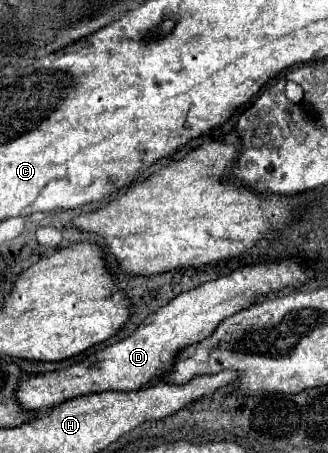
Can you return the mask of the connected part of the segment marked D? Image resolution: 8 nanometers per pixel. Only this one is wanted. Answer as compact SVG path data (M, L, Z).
M300 260L243 265L228 276L216 278L212 282L204 282L194 290L182 292L166 306L150 314L128 338L110 344L106 348L100 348L94 354L94 358L78 362L66 370L22 378L16 388L16 402L24 412L32 414L32 412L50 410L66 400L84 394L106 392L106 390L112 392L140 390L142 386L154 382L166 368L172 366L172 360L180 348L204 340L208 334L214 332L214 328L222 320L226 320L234 312L248 308L252 302L256 302L258 296L266 296L268 292L280 288L294 288L296 284L306 282L310 276L312 274L300 264Z

